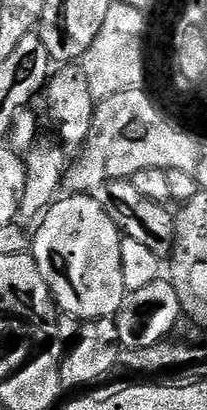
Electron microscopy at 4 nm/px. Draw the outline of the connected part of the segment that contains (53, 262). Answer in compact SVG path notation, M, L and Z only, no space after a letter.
M93 195L64 196L55 199L41 217L42 225L33 229L32 255L36 266L62 312L72 314L80 322L117 317L128 295L120 271L123 235Z

